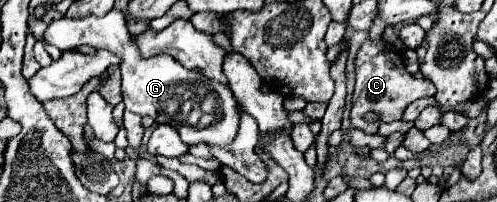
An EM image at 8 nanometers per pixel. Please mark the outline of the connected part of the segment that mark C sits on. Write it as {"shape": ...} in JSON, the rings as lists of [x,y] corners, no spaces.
{"shape":[[[382,34],[376,38],[366,38],[366,42],[360,46],[356,56],[356,88],[354,88],[352,112],[350,112],[350,120],[356,128],[364,130],[366,134],[376,134],[378,122],[372,122],[372,124],[366,122],[362,118],[366,112],[370,110],[378,112],[382,122],[402,120],[402,114],[410,102],[424,96],[434,96],[434,94],[436,94],[436,86],[426,78],[414,78],[412,74],[408,74],[402,56],[384,46]]]}

